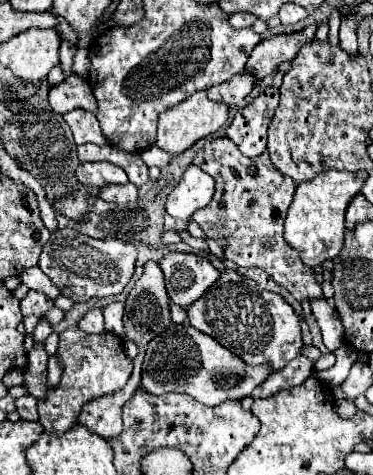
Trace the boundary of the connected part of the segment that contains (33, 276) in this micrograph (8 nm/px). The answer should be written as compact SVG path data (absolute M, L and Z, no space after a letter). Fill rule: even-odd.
M33 266L33 268L23 270L21 282L23 282L27 288L31 288L31 290L39 290L39 292L47 294L49 298L57 298L57 296L61 294L59 288L43 274L43 270L41 270L39 266Z

